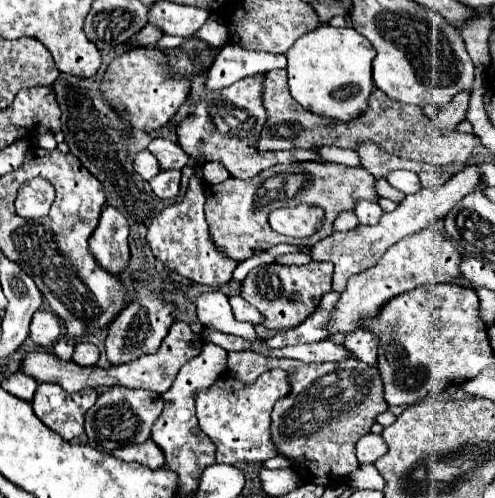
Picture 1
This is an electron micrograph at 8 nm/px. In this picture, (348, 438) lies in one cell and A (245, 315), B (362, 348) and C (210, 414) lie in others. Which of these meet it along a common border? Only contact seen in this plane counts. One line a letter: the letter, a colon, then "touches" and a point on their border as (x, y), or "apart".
A: apart
B: touches (364, 361)
C: touches (271, 415)

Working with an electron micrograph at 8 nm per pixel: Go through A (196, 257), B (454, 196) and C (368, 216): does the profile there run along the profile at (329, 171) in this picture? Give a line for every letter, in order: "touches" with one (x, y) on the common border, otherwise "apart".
A: touches (207, 229)
B: touches (322, 239)
C: touches (364, 199)

